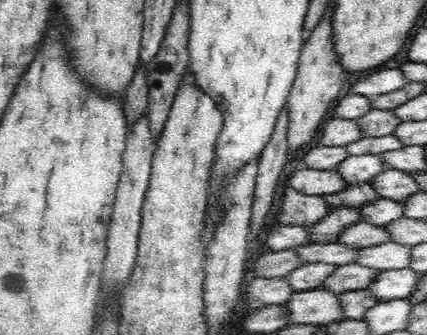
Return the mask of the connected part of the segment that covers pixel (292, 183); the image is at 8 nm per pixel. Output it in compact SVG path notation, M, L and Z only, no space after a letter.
M303 168L289 176L289 187L308 196L321 196L342 192L350 185L334 170Z

